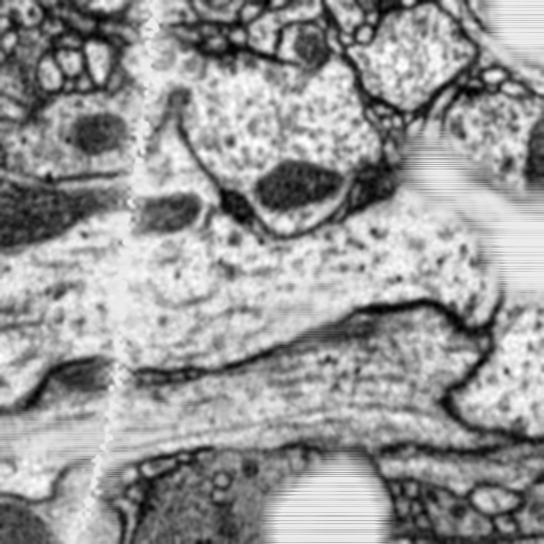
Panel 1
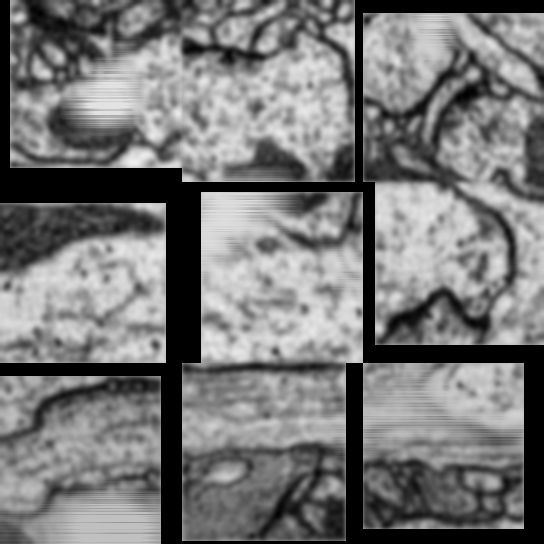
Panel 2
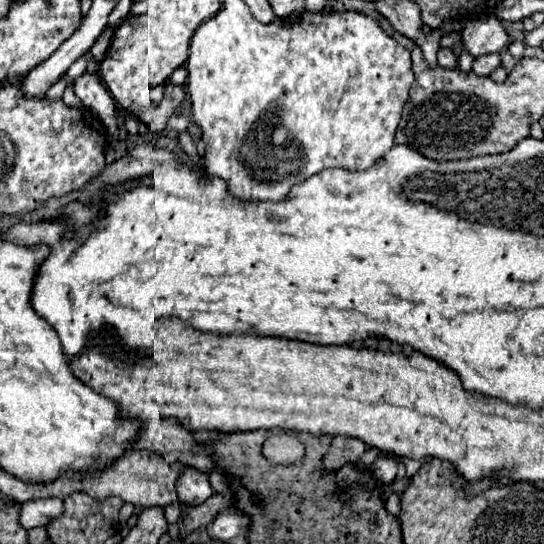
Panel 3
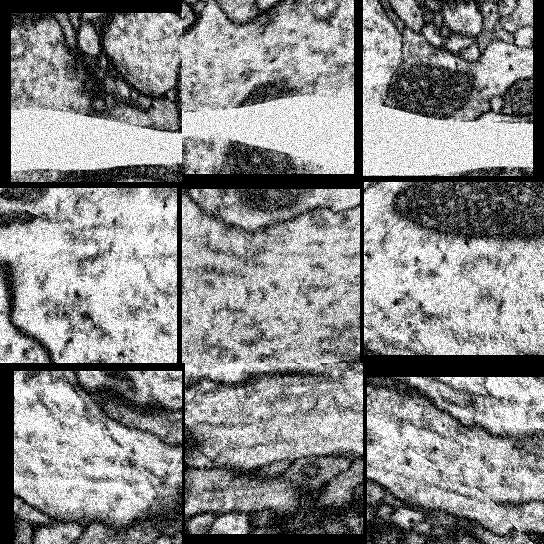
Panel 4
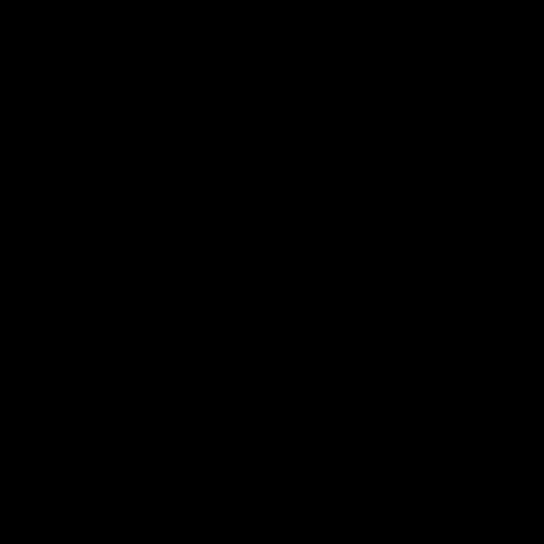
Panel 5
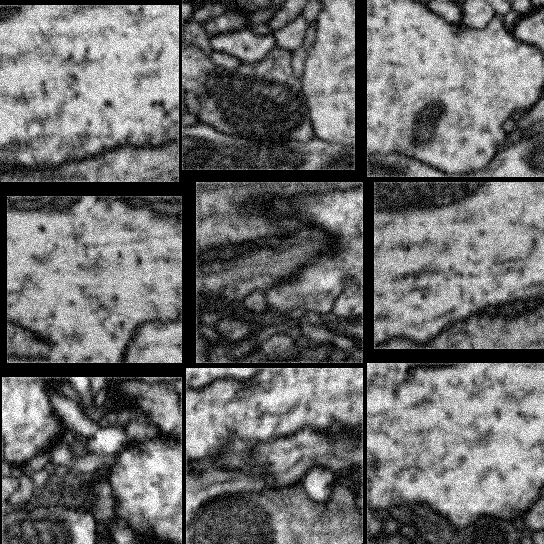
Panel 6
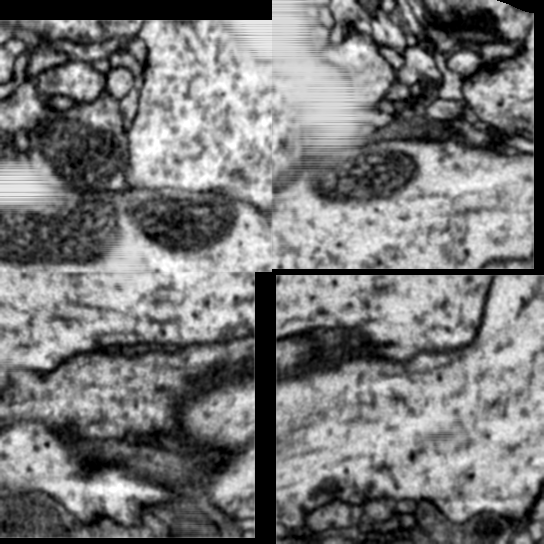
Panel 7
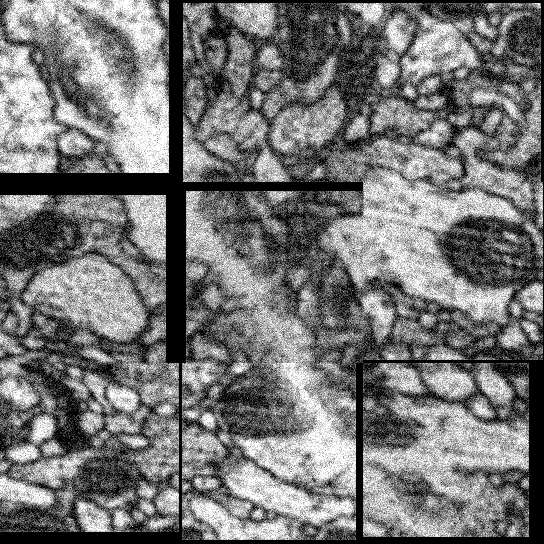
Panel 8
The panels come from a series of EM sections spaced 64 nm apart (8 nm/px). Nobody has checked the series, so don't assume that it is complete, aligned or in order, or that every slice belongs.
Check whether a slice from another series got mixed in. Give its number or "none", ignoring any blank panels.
8

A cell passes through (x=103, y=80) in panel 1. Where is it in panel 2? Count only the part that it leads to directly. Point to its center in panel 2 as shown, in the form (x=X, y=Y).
(x=85, y=61)

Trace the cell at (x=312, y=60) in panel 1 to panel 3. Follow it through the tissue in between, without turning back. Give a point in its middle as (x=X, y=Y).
(x=260, y=7)

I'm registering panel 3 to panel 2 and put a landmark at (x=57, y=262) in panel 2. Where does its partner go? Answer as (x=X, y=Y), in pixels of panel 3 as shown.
(x=459, y=226)

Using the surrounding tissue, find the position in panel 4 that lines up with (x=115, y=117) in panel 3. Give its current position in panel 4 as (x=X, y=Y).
(x=110, y=77)

